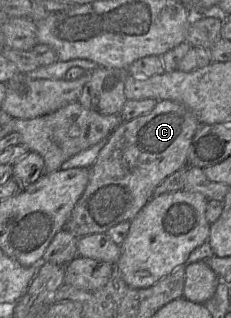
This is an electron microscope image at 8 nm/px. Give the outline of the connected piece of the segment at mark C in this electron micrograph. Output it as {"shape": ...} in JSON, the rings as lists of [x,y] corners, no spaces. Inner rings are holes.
{"shape":[[[171,100],[158,101],[149,113],[121,123],[109,135],[90,168],[89,182],[75,204],[64,229],[80,238],[90,234],[105,233],[120,222],[133,220],[152,198],[155,188],[166,177],[188,165],[190,146],[200,127],[200,122],[191,110]]]}

